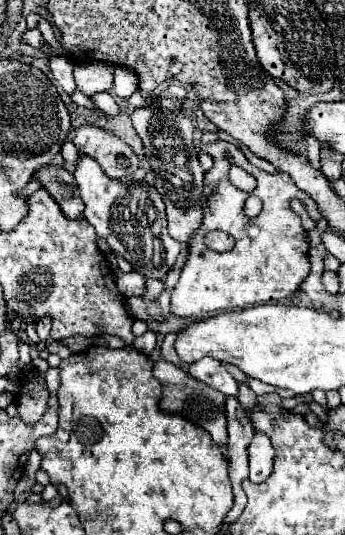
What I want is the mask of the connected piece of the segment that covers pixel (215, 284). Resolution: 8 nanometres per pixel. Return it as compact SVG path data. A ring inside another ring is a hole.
M222 142L214 150L206 150L214 158L214 166L204 174L204 220L202 226L188 240L188 258L180 272L180 280L172 290L170 312L180 318L200 320L214 312L242 310L256 304L270 304L290 298L310 274L310 240L308 232L302 228L300 216L290 208L292 198L300 198L312 220L320 220L322 214L314 206L314 200L306 196L288 174L274 172L268 174L254 166L240 148ZM236 164L250 172L258 186L254 192L242 192L228 180L230 166ZM248 196L258 196L264 202L258 218L248 218L244 210L244 200ZM208 230L222 230L230 234L236 244L228 252L212 252L204 246L202 238Z

